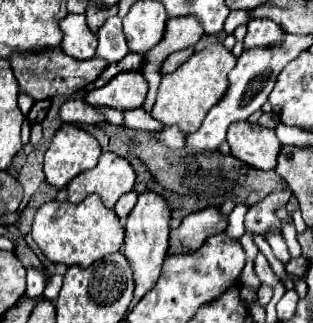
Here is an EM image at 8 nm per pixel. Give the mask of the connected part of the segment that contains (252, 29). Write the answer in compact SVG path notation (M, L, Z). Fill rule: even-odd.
M252 19L248 23L248 33L244 37L244 49L252 47L272 47L278 43L278 39L284 39L286 31L280 29L270 19Z

